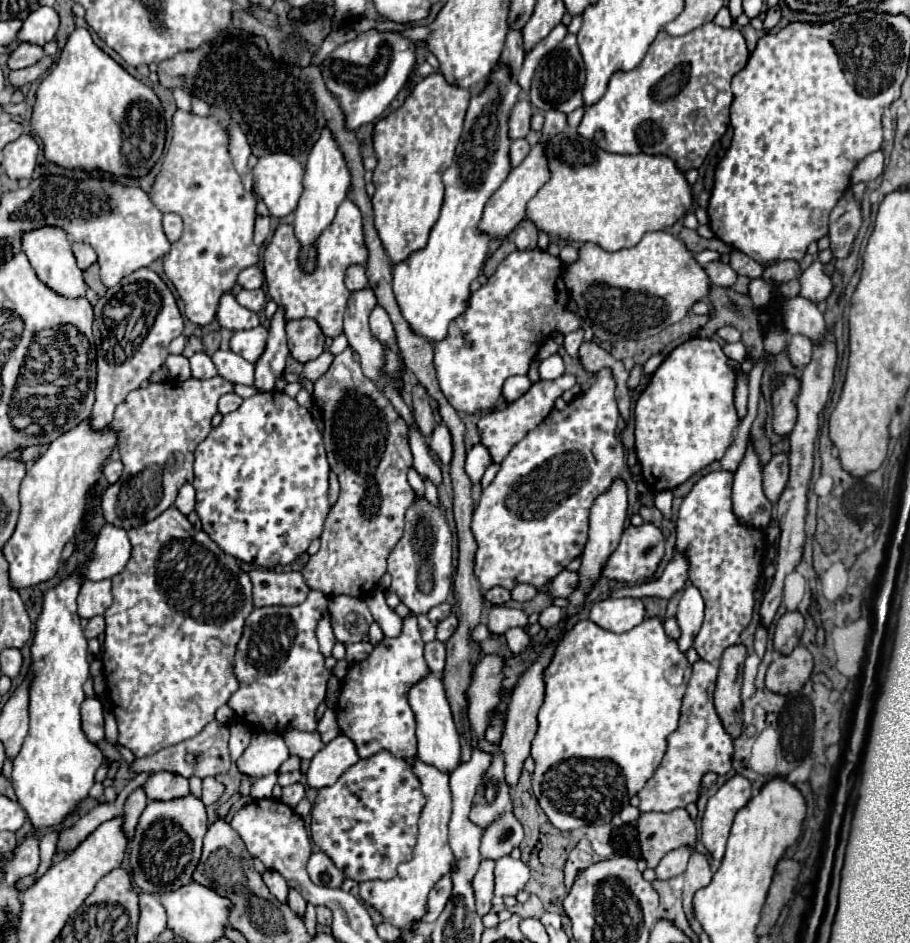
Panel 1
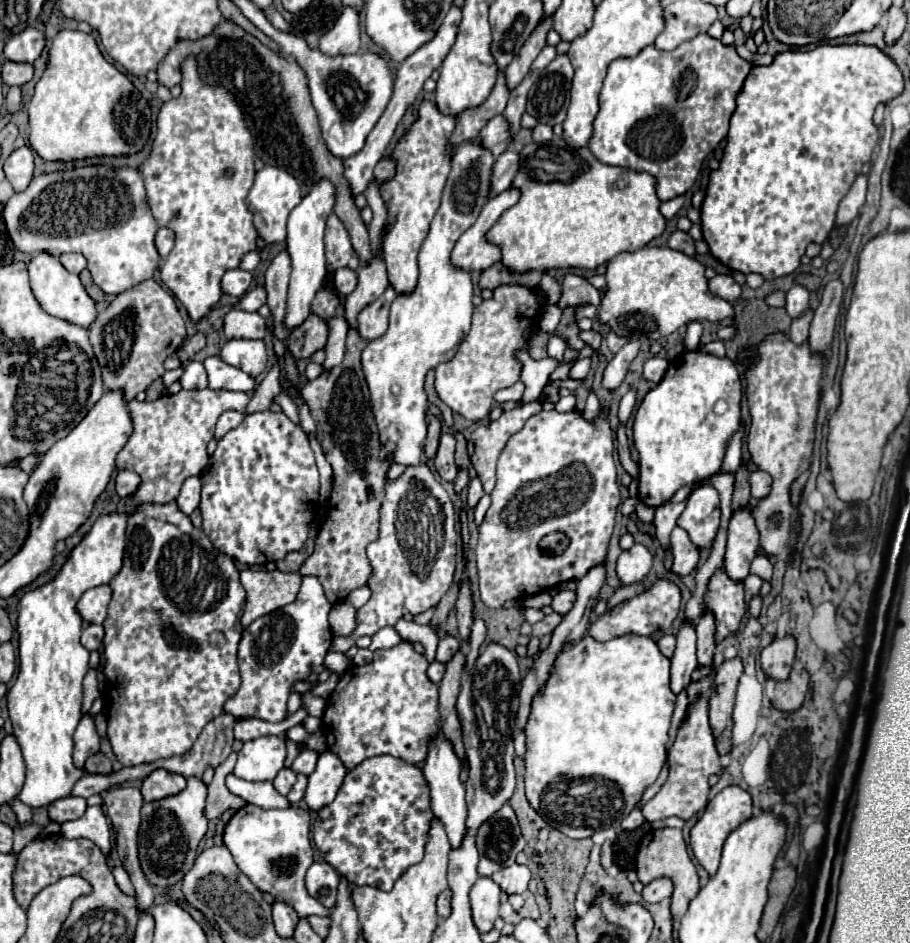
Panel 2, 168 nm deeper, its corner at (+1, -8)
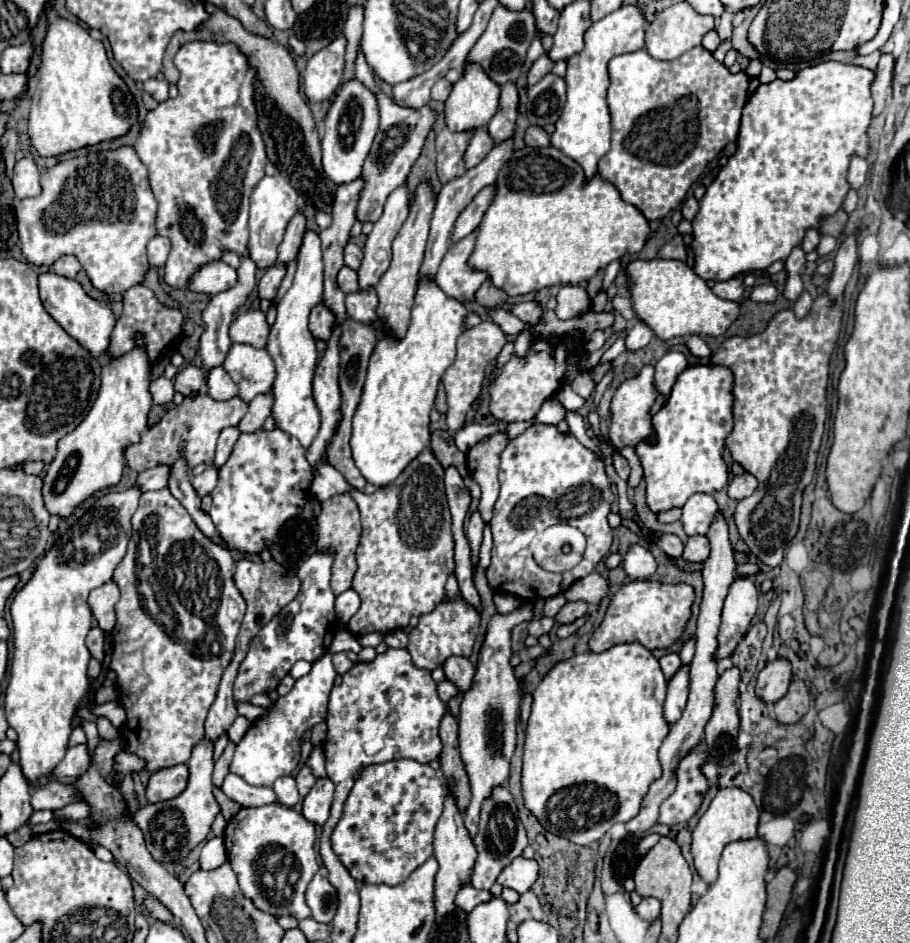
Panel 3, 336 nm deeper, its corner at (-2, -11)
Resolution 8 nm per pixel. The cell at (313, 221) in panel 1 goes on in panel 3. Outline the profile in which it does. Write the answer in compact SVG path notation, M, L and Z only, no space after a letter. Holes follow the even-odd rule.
M307 229L303 235L299 257L297 257L297 271L295 271L293 285L289 287L289 291L277 305L277 321L271 327L271 335L267 341L267 353L271 355L277 367L277 379L273 383L275 403L271 409L273 417L277 419L275 427L297 437L305 449L311 445L311 441L315 439L321 427L319 409L311 395L311 379L313 379L313 371L317 365L317 349L315 349L315 339L307 329L309 313L315 305L321 303L321 295L323 295L321 239L317 231Z

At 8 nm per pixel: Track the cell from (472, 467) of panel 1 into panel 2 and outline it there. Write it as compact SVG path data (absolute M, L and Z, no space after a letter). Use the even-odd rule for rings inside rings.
M474 478L472 482L470 482L470 486L468 486L468 508L476 508L476 504L478 504L478 500L484 496L484 490L482 490L482 484L480 484L480 480L478 478Z

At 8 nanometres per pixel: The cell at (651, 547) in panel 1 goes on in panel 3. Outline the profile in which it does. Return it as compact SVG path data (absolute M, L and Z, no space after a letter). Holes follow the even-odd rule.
M633 545L623 557L623 569L629 575L629 579L635 581L635 579L649 579L655 573L657 565L653 553L647 547Z

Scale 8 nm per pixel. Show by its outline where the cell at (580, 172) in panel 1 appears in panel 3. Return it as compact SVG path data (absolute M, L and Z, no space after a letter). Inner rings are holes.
M525 147L515 151L497 175L497 195L479 225L475 251L469 263L475 269L487 271L495 287L515 297L543 287L589 281L599 269L605 269L625 253L639 253L645 247L647 237L649 221L643 211L625 203L613 183L605 181L599 173L585 181L581 165L555 147Z

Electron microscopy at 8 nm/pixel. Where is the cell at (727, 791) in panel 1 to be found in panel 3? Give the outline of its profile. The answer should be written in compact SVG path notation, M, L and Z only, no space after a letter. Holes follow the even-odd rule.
M731 787L731 789L721 789L715 795L709 809L703 813L703 817L695 825L693 839L691 839L691 853L695 859L695 869L705 883L711 885L717 879L717 863L719 863L723 847L731 841L755 837L757 823L759 823L759 809L747 791L743 791L739 787Z

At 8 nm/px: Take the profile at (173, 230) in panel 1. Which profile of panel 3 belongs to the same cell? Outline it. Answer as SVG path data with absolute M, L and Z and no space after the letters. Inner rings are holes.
M153 237L147 245L147 255L149 255L149 265L153 267L163 267L167 257L169 257L169 251L171 251L171 241L167 237Z

